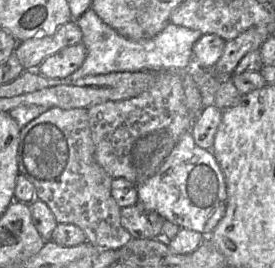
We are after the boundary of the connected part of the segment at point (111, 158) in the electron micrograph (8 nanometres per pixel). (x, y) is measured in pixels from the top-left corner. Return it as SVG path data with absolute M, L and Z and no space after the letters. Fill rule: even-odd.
M159 71L157 81L137 97L120 101L107 101L88 108L96 162L112 177L125 178L138 185L156 174L181 136L190 131L194 118L187 109L181 72Z

